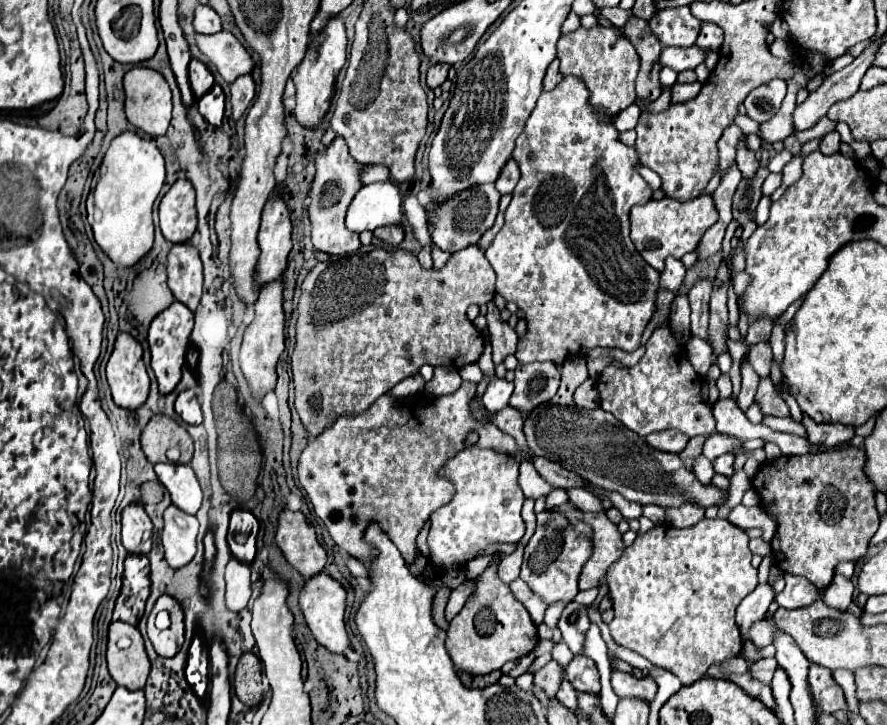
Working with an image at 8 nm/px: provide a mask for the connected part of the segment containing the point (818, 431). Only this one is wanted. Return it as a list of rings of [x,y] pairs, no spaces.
[[[803,414],[803,426],[806,426],[806,438],[812,444],[824,444],[828,448],[840,444],[840,442],[848,442],[854,438],[854,426],[846,426],[846,424],[818,424],[814,422],[810,416]]]

